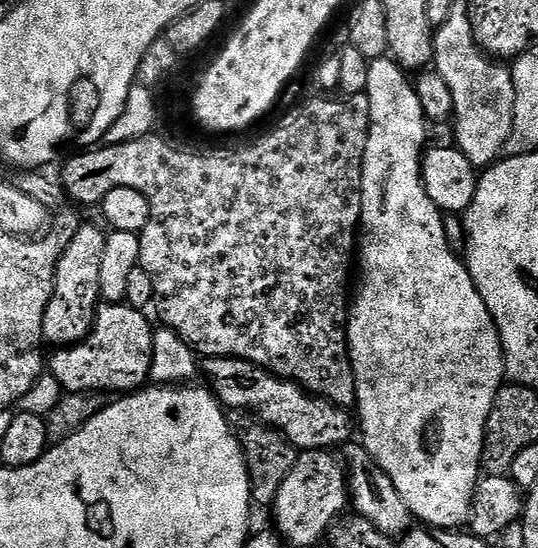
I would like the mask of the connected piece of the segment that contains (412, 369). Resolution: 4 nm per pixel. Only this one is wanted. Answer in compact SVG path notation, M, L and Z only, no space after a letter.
M390 58L370 61L366 93L369 98L371 125L363 159L361 218L357 233L359 297L356 300L354 297L350 301L347 318L347 353L351 355L351 365L355 375L357 428L358 431L359 428L363 431L363 437L361 437L363 447L377 462L377 466L381 466L381 470L385 470L385 474L389 474L393 486L397 486L397 494L401 494L401 498L405 498L405 506L409 506L412 517L431 528L459 530L471 518L471 503L475 485L481 479L481 454L485 442L485 426L489 422L493 402L505 383L503 347L497 326L489 314L489 306L485 306L485 302L481 302L481 294L477 294L477 286L469 274L466 263L451 248L450 242L446 238L443 225L444 213L440 212L439 207L433 202L433 198L429 198L423 185L423 153L425 145L428 143L426 140L429 121L421 110L421 98L417 98L412 77Z

